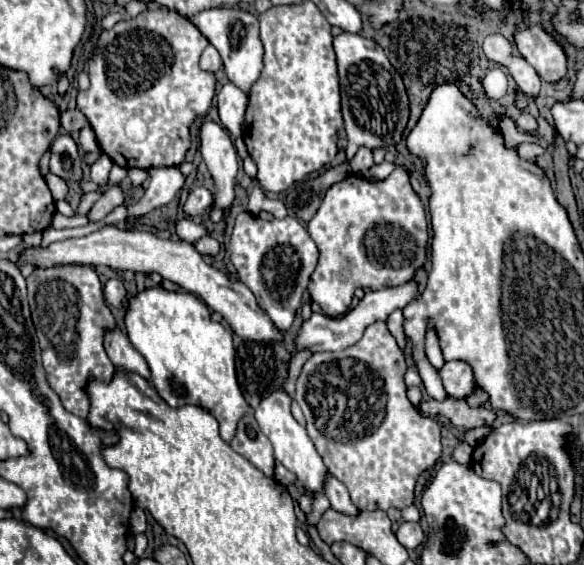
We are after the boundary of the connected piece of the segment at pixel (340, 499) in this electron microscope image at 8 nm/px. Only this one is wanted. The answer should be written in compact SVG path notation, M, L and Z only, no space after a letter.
M329 475L329 479L327 479L327 491L325 493L327 493L327 499L331 501L331 507L335 511L339 511L343 515L351 515L351 517L355 517L359 513L359 509L349 499L347 487L341 481L337 481L333 475Z

